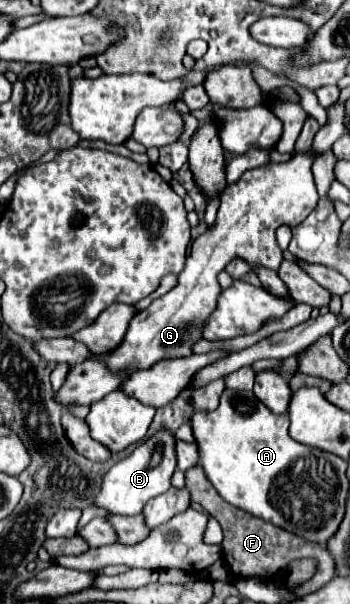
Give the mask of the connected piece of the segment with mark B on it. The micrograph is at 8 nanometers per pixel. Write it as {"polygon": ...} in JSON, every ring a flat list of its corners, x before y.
{"polygon":[[160,429,152,437,148,437,142,445,134,449,134,453,122,461,118,461,106,475,102,483,102,491,96,497,94,505,104,507,110,515,140,515,144,505,168,491,172,487,170,479,176,469,176,437,170,429]]}

